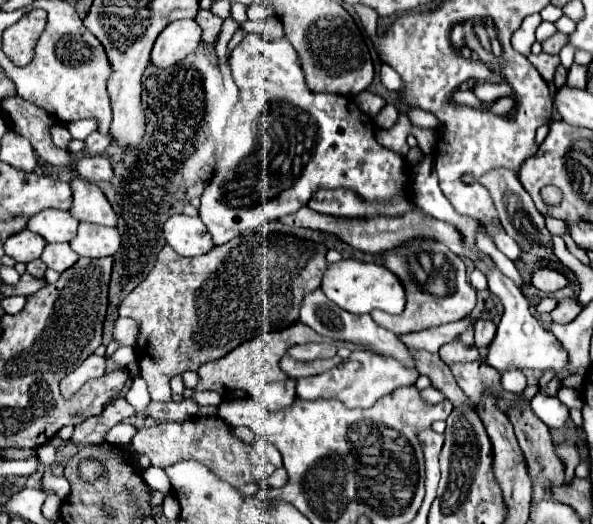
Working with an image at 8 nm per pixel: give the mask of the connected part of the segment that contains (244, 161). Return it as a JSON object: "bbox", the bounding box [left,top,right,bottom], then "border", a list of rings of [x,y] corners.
{"bbox":[200,34,412,244],"border":[[[248,34],[230,52],[228,62],[240,90],[240,100],[228,122],[222,154],[200,204],[200,220],[212,234],[214,244],[226,244],[242,232],[268,232],[268,222],[294,214],[320,188],[346,188],[362,200],[378,204],[410,198],[412,172],[406,158],[378,144],[372,118],[352,98],[308,92],[298,54],[286,38],[268,40],[260,34]]]}

